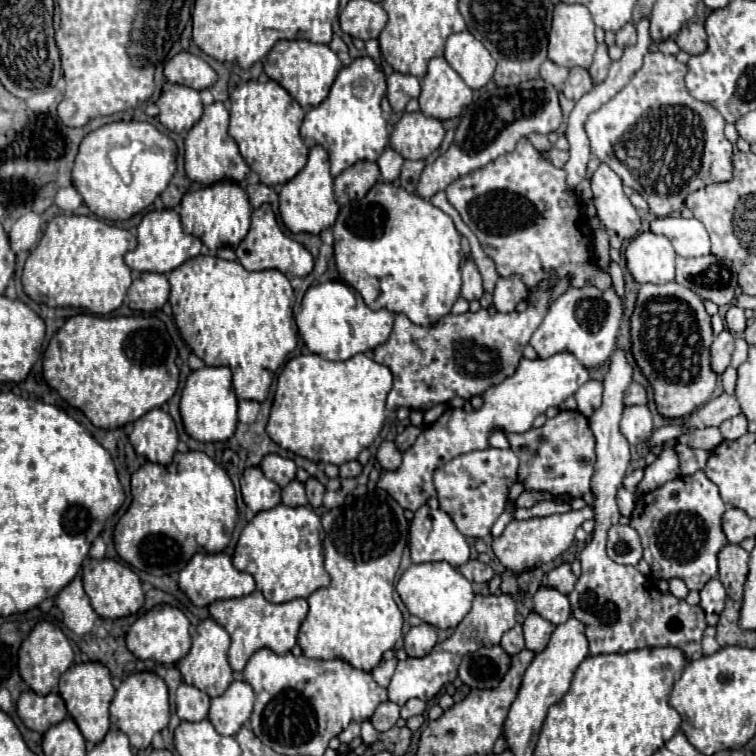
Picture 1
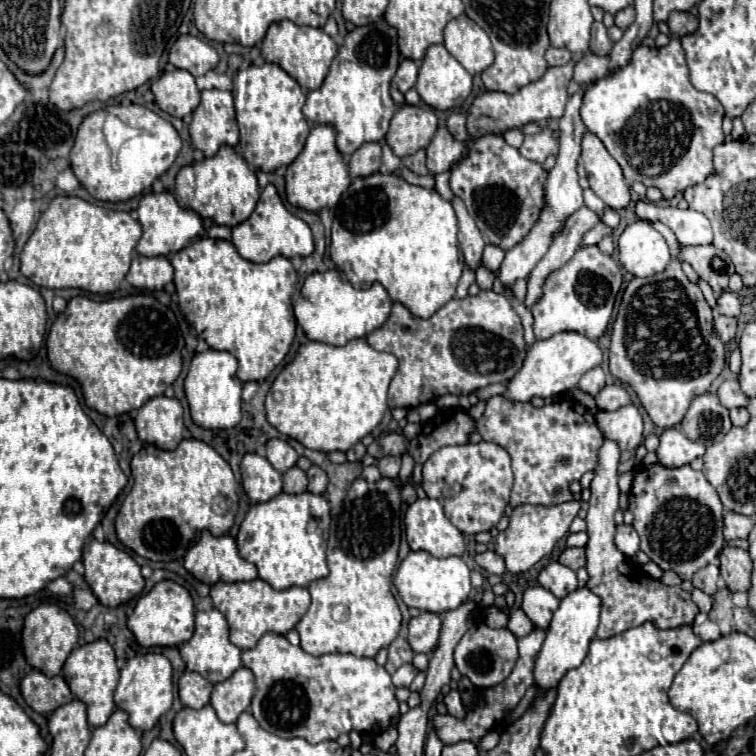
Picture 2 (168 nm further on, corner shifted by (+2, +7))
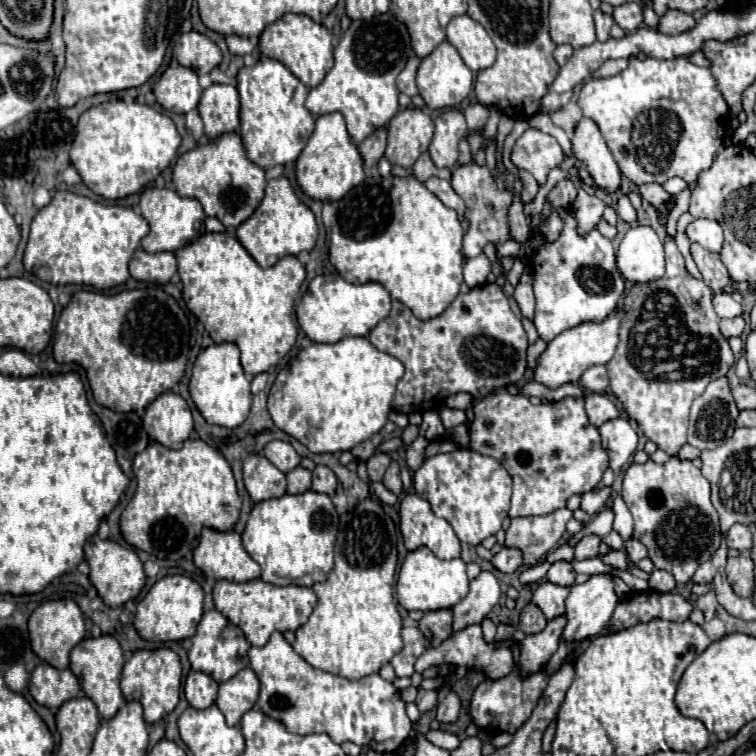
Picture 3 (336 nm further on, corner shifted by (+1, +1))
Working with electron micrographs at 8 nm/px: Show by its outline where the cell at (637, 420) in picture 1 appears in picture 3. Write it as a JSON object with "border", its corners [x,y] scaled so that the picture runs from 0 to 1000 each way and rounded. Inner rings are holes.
{"border":[[[817,552],[802,557],[794,565],[794,578],[796,578],[796,591],[804,597],[807,604],[807,620],[817,626],[839,602],[844,589],[844,575],[831,554]]]}

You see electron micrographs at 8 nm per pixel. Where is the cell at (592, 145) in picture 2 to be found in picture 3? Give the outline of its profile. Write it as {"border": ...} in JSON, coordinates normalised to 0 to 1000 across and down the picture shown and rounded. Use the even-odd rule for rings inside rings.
{"border":[[[767,157],[765,160],[762,173],[757,179],[757,197],[759,197],[762,210],[767,213],[767,221],[772,221],[780,229],[788,247],[794,247],[802,255],[815,255],[820,250],[820,239],[823,239],[820,237],[820,224],[817,224],[807,197],[802,194],[802,189],[796,184],[796,176],[794,176],[794,171],[786,160],[780,160],[780,157]]]}

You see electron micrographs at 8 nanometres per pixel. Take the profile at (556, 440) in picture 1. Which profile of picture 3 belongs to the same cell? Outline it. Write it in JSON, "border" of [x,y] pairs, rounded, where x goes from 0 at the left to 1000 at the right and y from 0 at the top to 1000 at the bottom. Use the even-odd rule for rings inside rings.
{"border":[[[656,515],[646,525],[627,536],[627,557],[622,562],[622,594],[638,602],[659,607],[680,636],[675,684],[701,684],[725,681],[741,671],[749,671],[754,655],[770,655],[794,639],[799,623],[804,620],[804,599],[796,591],[791,567],[778,557],[770,528],[749,525],[735,533],[704,536],[693,522],[675,522],[669,515]]]}

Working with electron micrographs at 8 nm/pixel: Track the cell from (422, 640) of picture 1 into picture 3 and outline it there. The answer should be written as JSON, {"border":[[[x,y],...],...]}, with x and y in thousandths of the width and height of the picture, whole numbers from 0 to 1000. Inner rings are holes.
{"border":[[[582,806],[582,808],[566,808],[553,821],[556,837],[566,845],[569,856],[582,856],[585,848],[590,848],[598,837],[598,808]]]}

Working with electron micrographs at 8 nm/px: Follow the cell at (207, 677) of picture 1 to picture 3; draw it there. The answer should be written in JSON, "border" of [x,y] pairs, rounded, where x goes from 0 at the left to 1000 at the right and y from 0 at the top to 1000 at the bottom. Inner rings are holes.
{"border":[[[286,806],[272,808],[262,824],[262,832],[254,843],[254,856],[249,861],[249,872],[257,888],[267,888],[275,890],[283,901],[296,903],[302,898],[307,898],[317,885],[328,882],[328,848],[323,843],[323,837],[317,832],[312,832],[310,827],[302,824],[302,819],[294,816],[294,811],[288,811]]]}

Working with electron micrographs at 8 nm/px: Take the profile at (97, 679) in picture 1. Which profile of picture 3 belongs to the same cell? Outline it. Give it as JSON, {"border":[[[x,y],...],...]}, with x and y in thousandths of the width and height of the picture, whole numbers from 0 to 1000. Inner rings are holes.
{"border":[[[135,840],[127,845],[111,845],[93,864],[93,888],[103,896],[108,914],[127,930],[127,938],[138,954],[148,951],[161,933],[164,922],[159,914],[159,890],[164,880],[164,866],[159,851],[148,840]]]}

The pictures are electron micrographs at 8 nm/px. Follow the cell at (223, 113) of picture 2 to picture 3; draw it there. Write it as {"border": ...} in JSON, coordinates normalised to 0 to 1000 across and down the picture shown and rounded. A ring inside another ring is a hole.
{"border":[[[278,112],[262,136],[262,149],[270,160],[270,179],[283,187],[296,176],[317,171],[317,128],[307,112]]]}

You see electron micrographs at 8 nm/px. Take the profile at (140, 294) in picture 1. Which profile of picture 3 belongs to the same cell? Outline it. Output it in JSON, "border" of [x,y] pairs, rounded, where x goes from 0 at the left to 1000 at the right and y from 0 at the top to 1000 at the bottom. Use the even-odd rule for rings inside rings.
{"border":[[[180,329],[172,345],[172,364],[180,372],[190,374],[209,374],[217,377],[233,361],[233,340],[230,335],[193,335]]]}

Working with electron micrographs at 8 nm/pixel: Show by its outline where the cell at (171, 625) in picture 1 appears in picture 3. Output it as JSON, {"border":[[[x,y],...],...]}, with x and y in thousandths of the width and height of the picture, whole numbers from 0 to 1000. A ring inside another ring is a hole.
{"border":[[[222,761],[201,774],[193,790],[183,798],[177,813],[177,829],[190,848],[198,851],[222,851],[222,848],[241,848],[259,837],[259,827],[267,816],[267,798],[270,784],[267,776],[241,761]]]}

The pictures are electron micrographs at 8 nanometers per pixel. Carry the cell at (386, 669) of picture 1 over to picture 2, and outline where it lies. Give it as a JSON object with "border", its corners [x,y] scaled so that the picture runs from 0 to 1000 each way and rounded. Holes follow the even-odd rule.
{"border":[[[525,843],[517,853],[515,853],[515,869],[509,877],[509,885],[520,893],[530,880],[544,877],[549,869],[549,861],[544,858],[544,853],[538,851],[536,843]]]}

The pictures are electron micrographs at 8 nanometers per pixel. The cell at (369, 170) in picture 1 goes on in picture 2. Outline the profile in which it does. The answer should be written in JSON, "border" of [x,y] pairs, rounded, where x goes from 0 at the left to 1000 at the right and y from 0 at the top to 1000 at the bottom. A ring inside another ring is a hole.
{"border":[[[480,189],[464,208],[462,208],[462,226],[464,234],[491,231],[504,221],[504,189]]]}

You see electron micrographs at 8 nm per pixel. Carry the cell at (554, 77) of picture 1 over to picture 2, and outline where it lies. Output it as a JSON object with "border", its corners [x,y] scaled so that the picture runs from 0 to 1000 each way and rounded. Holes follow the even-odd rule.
{"border":[[[726,62],[724,70],[721,70],[721,78],[729,89],[737,89],[737,86],[745,86],[755,78],[755,70],[750,65],[737,65],[737,62]]]}

